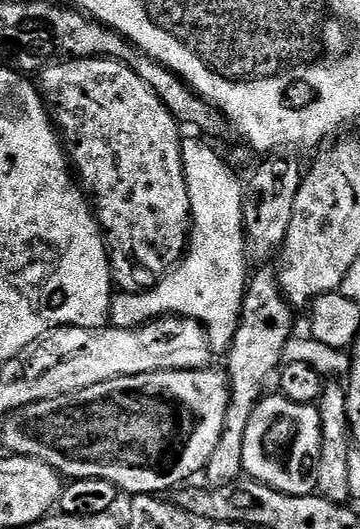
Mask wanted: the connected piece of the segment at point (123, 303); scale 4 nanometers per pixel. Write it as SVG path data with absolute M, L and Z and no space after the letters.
M184 140L183 143L183 166L185 167L185 181L189 187L189 201L191 203L191 239L187 243L187 252L183 254L182 261L175 266L174 270L167 274L166 277L160 279L159 284L154 289L148 289L145 293L125 293L116 292L111 298L111 319L110 324L116 329L138 329L140 325L146 325L149 321L158 321L161 317L188 317L194 321L200 321L204 329L207 331L207 338L211 344L212 350L226 351L231 348L233 339L237 335L237 327L239 326L239 316L243 307L243 297L247 293L247 282L249 280L249 268L247 269L247 261L249 262L249 246L247 243L247 230L245 228L245 212L243 213L243 189L245 193L245 185L239 182L239 177L206 145L208 142Z

